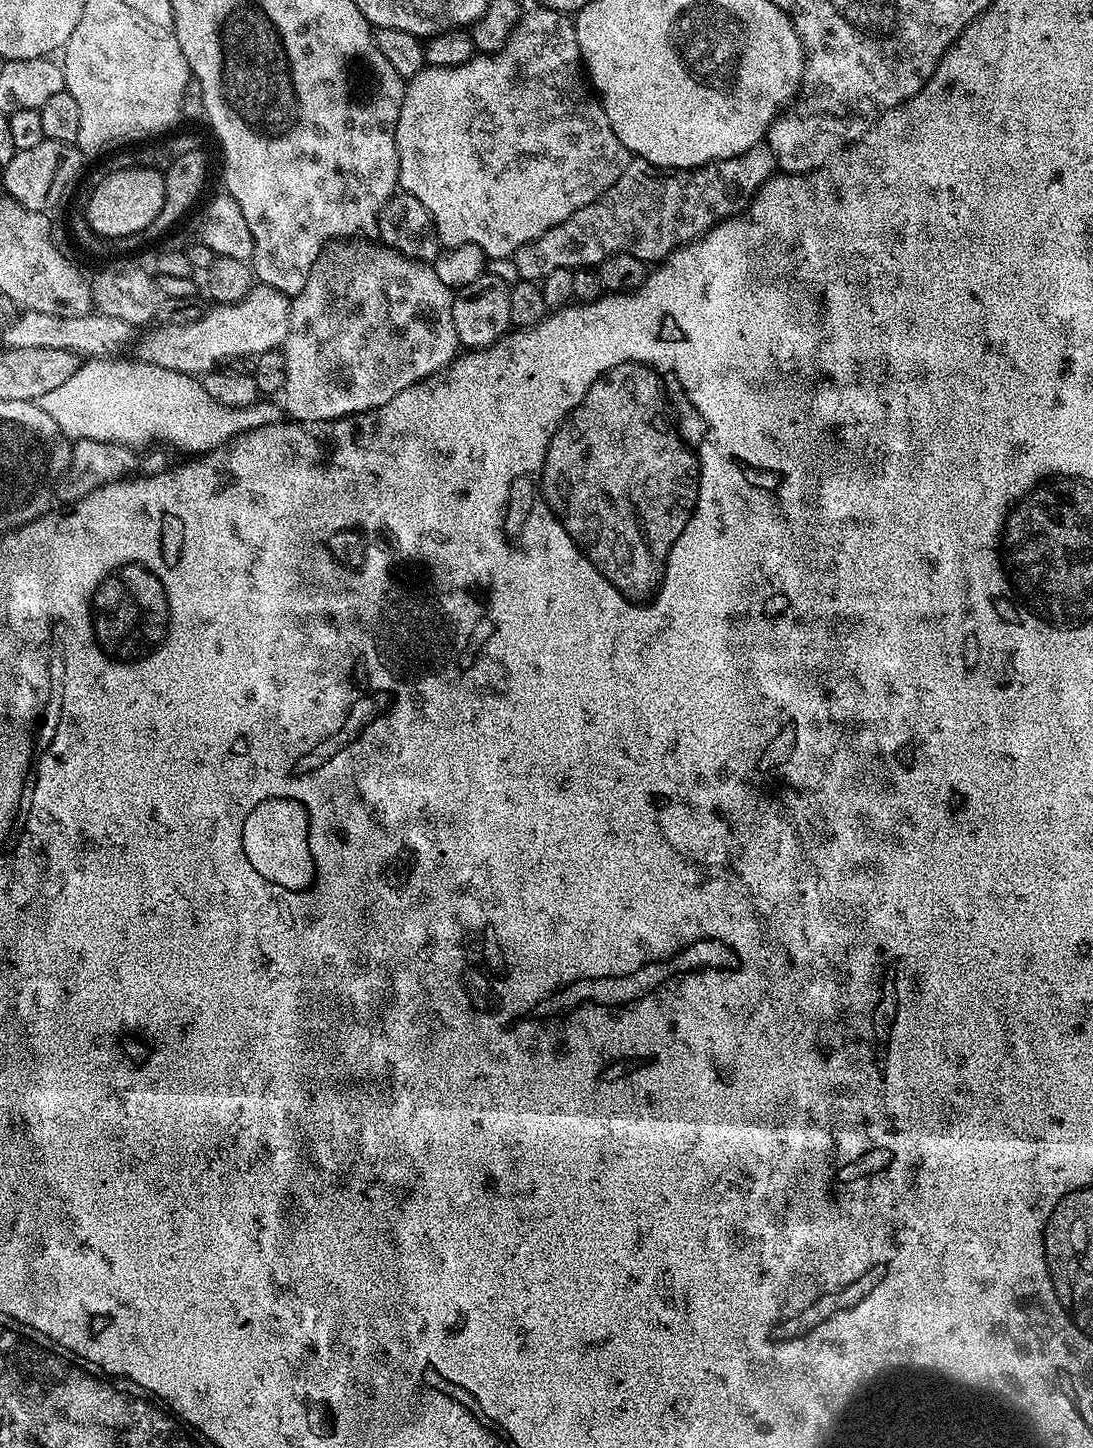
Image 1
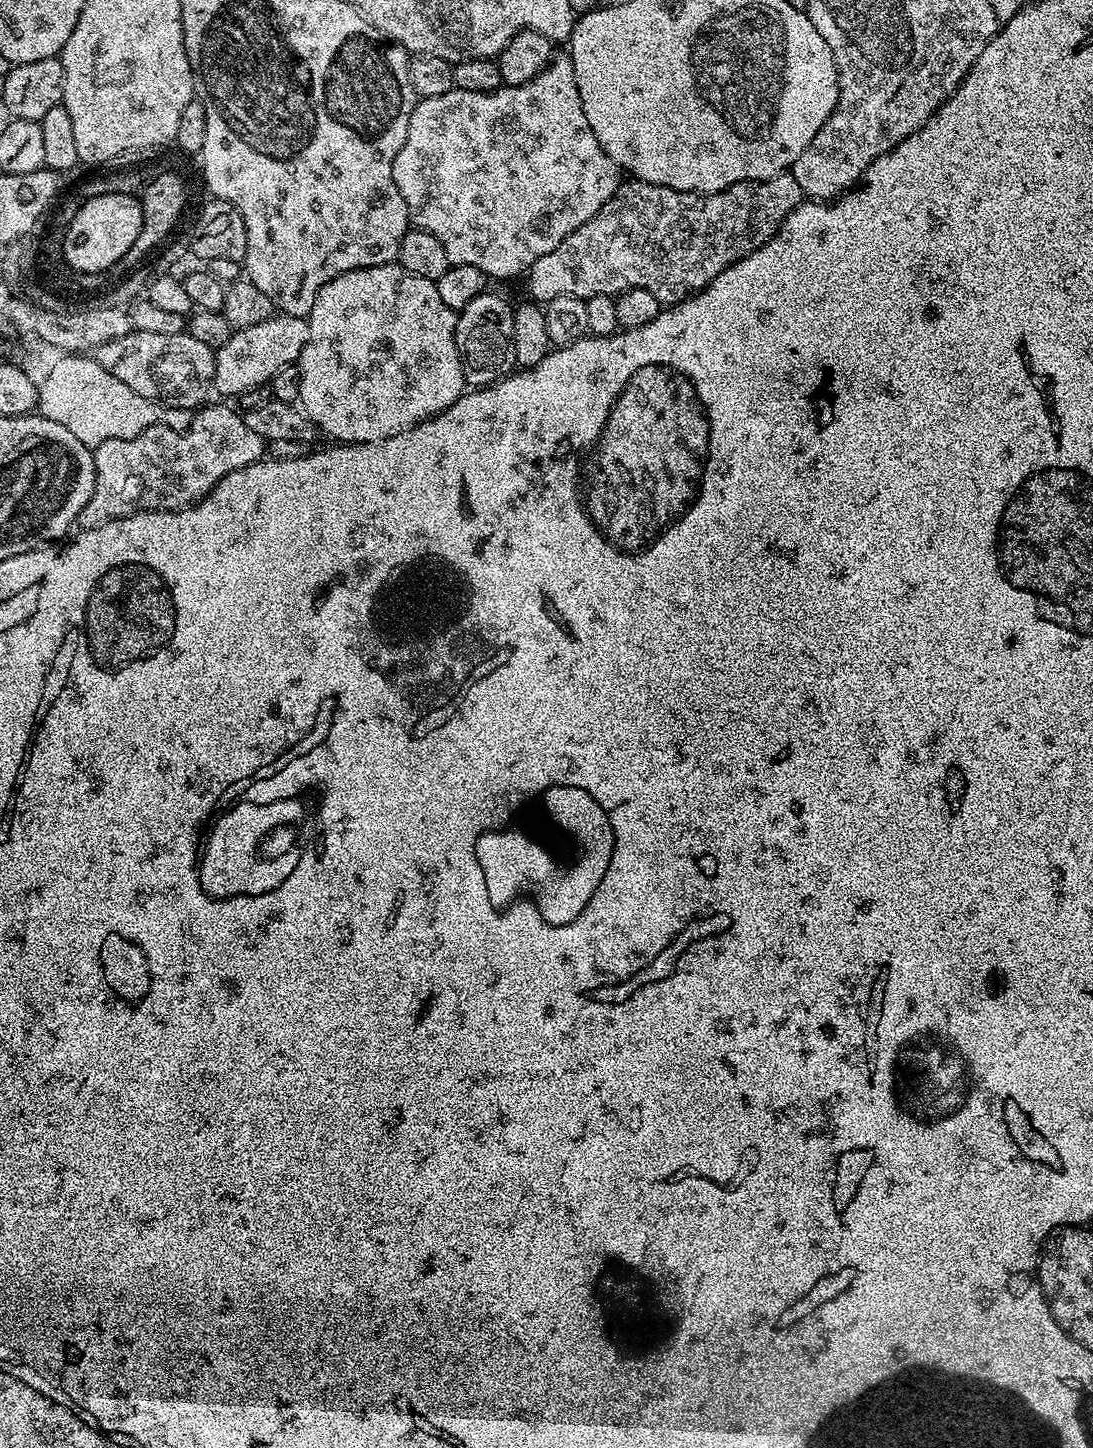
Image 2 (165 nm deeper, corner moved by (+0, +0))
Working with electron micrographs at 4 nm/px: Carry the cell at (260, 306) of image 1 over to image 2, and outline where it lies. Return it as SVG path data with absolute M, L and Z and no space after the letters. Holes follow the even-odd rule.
M273 314L266 322L258 322L258 326L235 329L230 342L215 349L213 389L224 396L239 398L251 388L265 387L272 381L274 374L282 370L282 366L290 366L299 361L309 338L308 321L303 316Z

